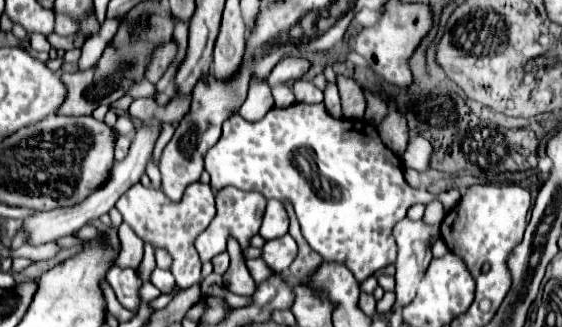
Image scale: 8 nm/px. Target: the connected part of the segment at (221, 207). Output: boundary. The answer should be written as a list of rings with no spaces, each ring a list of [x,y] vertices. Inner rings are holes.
[[[233,186],[217,190],[215,192],[217,216],[211,220],[209,228],[195,242],[195,248],[201,254],[201,258],[213,258],[215,254],[225,252],[229,238],[235,238],[241,244],[241,248],[249,248],[249,240],[253,238],[251,246],[263,248],[266,241],[257,232],[259,232],[259,226],[261,226],[265,204],[267,204],[267,200],[261,194],[257,194],[257,192],[243,192],[243,190],[237,190]]]

